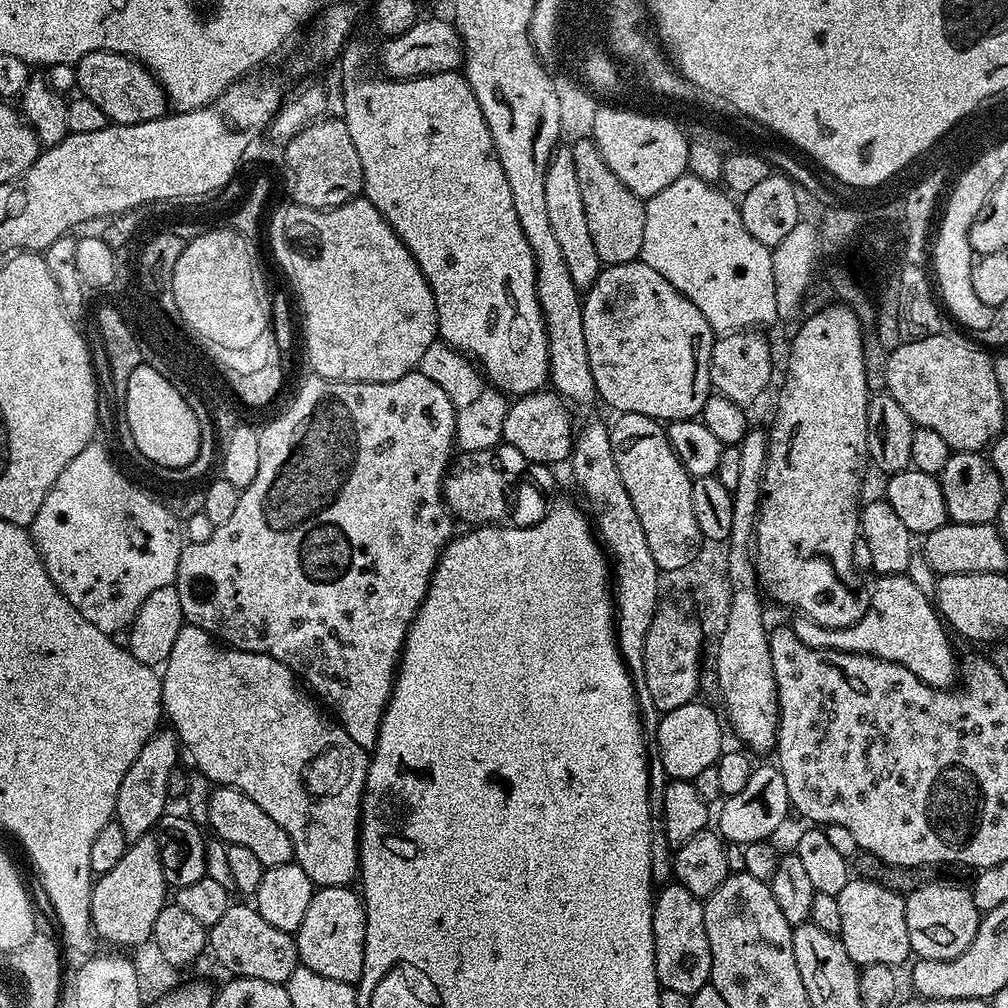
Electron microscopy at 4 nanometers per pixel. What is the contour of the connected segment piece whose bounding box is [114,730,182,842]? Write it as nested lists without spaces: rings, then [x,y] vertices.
[[[158,730],[142,746],[142,754],[134,758],[134,766],[126,770],[126,778],[122,778],[122,786],[118,786],[118,798],[116,799],[115,820],[122,826],[128,841],[134,841],[149,835],[159,825],[160,820],[166,814],[164,808],[170,803],[168,787],[170,786],[170,774],[178,766],[176,760],[182,756],[182,745],[171,730]]]

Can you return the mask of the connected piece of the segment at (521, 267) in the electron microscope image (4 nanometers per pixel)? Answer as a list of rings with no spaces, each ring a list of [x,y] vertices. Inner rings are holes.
[[[349,43],[339,57],[339,64],[340,72],[344,75],[342,118],[346,122],[346,130],[350,130],[354,150],[358,150],[358,162],[362,162],[363,195],[384,215],[388,225],[395,230],[400,241],[407,246],[412,257],[418,262],[418,266],[434,294],[439,339],[475,361],[484,375],[509,397],[519,398],[528,396],[531,392],[541,391],[549,383],[548,335],[544,329],[544,315],[540,313],[540,303],[536,293],[534,254],[530,250],[530,242],[526,242],[526,234],[522,234],[518,214],[514,214],[514,198],[510,194],[510,182],[506,182],[506,174],[498,162],[498,154],[494,150],[494,142],[490,138],[490,130],[486,126],[486,118],[482,114],[482,106],[478,106],[478,98],[474,98],[474,90],[470,90],[468,81],[459,71],[419,76],[413,80],[391,78],[375,80],[372,76],[364,76],[364,67],[368,64],[368,48],[364,44]]]

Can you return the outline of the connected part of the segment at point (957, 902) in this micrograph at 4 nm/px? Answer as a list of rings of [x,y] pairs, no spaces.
[[[933,882],[907,893],[904,909],[910,946],[924,962],[947,962],[962,954],[962,950],[970,946],[974,934],[982,928],[982,914],[974,906],[971,891],[953,884]]]

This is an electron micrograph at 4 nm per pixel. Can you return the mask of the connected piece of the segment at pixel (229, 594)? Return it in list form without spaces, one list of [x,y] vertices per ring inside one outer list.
[[[418,370],[406,373],[394,382],[377,384],[327,380],[315,374],[309,377],[297,390],[292,405],[281,416],[274,417],[265,428],[259,429],[258,475],[250,486],[242,489],[234,514],[226,522],[216,525],[210,542],[185,543],[178,558],[174,586],[178,590],[178,599],[182,601],[182,614],[187,623],[206,630],[227,647],[237,648],[240,652],[266,654],[282,662],[323,701],[326,708],[328,703],[327,711],[346,730],[346,734],[358,742],[358,746],[372,750],[378,742],[378,730],[392,696],[392,681],[396,679],[408,628],[426,598],[428,583],[444,547],[454,535],[454,517],[444,503],[444,473],[454,459],[456,415],[450,398],[446,398],[446,390],[442,390],[438,382],[430,382],[430,378]]]

